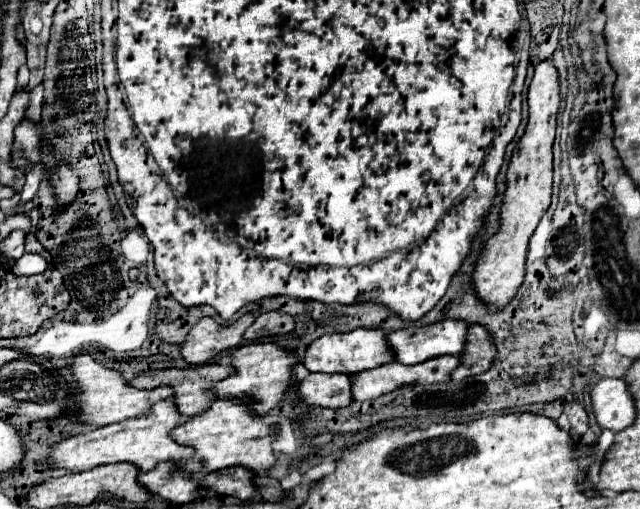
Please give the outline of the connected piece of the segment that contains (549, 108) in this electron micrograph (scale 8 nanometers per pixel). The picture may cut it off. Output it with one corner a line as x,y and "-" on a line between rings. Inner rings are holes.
544,60
534,70
534,80
528,88
528,126
508,164
506,192
500,208
500,230
480,246
472,282
478,298
502,310
524,282
524,266
528,254
528,240
536,230
540,218
550,206
552,192
552,142
556,128
556,114
560,108
560,82
552,60

